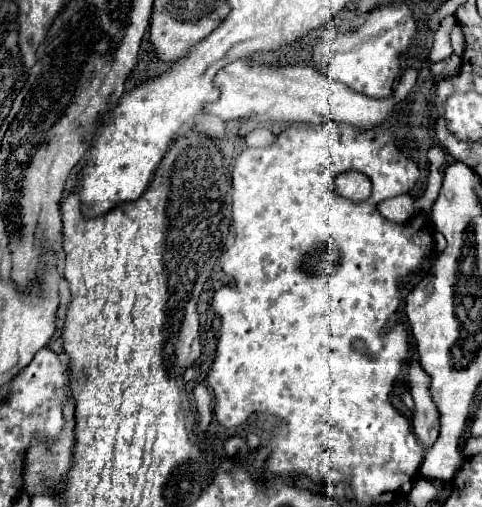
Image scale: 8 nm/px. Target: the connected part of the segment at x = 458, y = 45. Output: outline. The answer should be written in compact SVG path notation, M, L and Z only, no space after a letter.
M454 25L452 31L450 31L450 43L452 43L452 49L454 49L456 55L463 55L465 40L461 27L458 27L458 25Z

